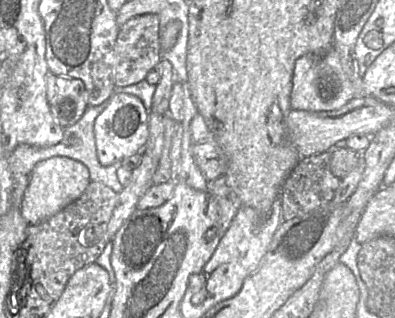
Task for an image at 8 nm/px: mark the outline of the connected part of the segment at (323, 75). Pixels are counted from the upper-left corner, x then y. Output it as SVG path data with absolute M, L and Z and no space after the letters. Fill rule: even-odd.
M332 47L322 54L303 55L295 61L290 95L292 110L312 112L338 110L354 97L354 86Z

